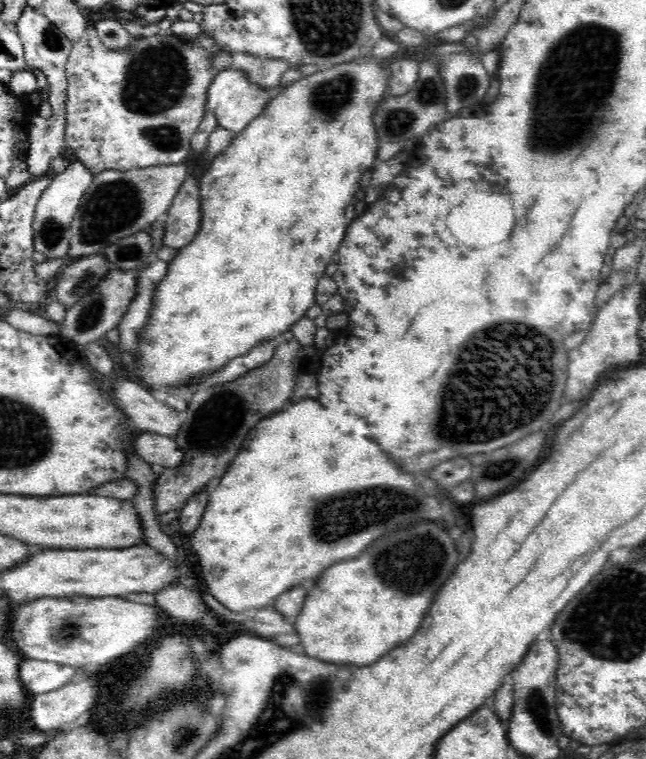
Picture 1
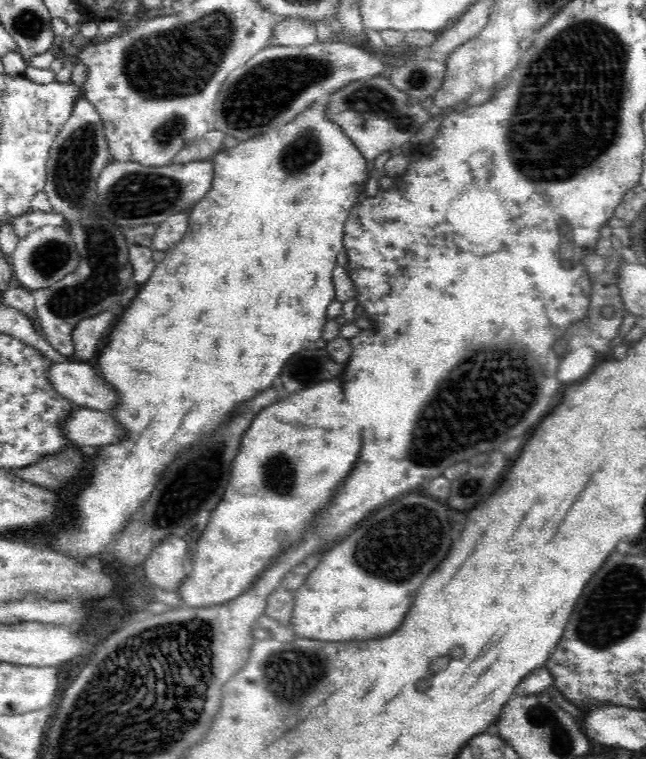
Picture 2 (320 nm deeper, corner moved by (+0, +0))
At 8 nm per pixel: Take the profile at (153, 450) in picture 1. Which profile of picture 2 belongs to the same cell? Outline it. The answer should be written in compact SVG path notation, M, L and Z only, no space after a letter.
M80 407L71 412L61 424L61 429L68 440L77 447L104 446L120 440L126 430L118 426L112 414Z

